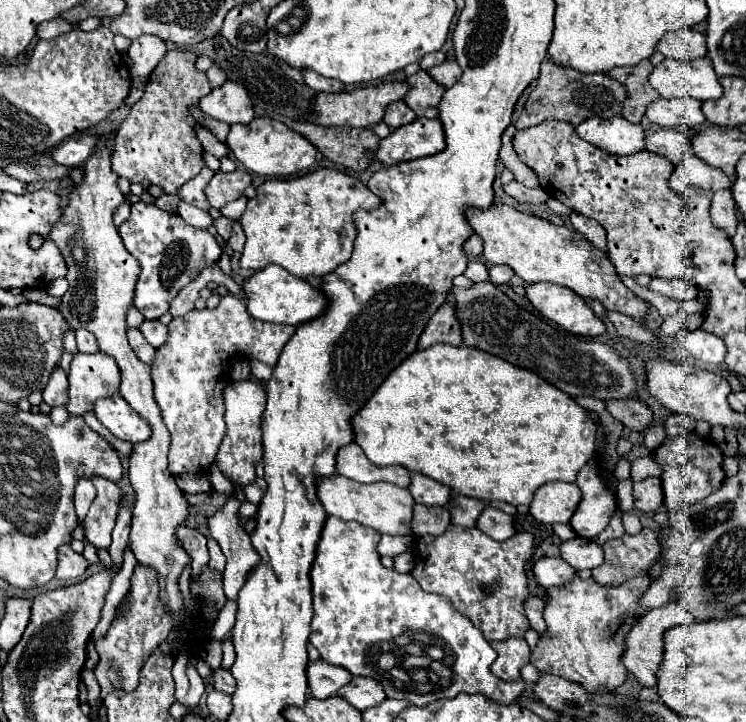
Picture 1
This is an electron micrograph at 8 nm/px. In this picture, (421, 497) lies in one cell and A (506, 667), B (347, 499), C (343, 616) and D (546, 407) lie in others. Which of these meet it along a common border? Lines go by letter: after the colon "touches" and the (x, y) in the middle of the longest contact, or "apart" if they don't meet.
A: apart
B: touches (410, 495)
C: apart
D: touches (433, 479)

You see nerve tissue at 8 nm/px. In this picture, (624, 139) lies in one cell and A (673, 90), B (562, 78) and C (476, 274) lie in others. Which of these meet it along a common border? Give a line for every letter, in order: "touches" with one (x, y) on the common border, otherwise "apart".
A: apart
B: touches (597, 117)
C: apart

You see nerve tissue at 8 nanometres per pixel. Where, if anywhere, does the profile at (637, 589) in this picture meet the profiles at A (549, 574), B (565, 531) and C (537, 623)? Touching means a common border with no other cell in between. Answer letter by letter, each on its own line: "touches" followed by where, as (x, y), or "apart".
A: touches (562, 585)
B: apart
C: touches (544, 619)

